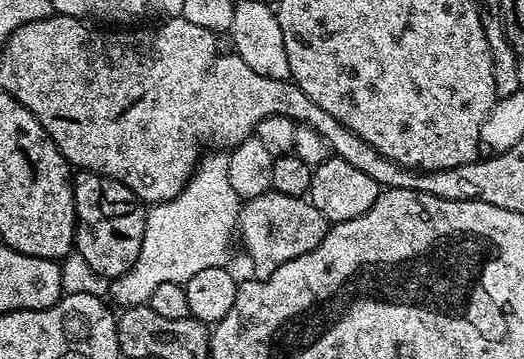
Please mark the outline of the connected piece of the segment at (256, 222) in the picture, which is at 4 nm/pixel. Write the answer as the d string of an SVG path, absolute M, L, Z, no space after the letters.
M271 190L253 196L239 207L236 232L240 240L242 236L242 244L250 255L253 275L259 280L267 280L284 262L292 262L300 258L300 254L316 250L331 227L330 221L310 204L309 199Z

